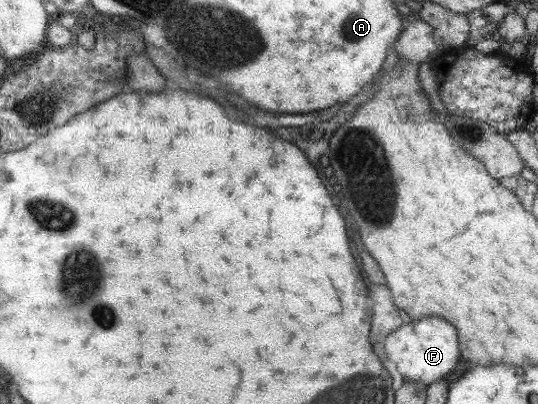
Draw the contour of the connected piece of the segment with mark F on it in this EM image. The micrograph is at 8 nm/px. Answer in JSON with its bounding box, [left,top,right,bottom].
[382,317,460,386]

